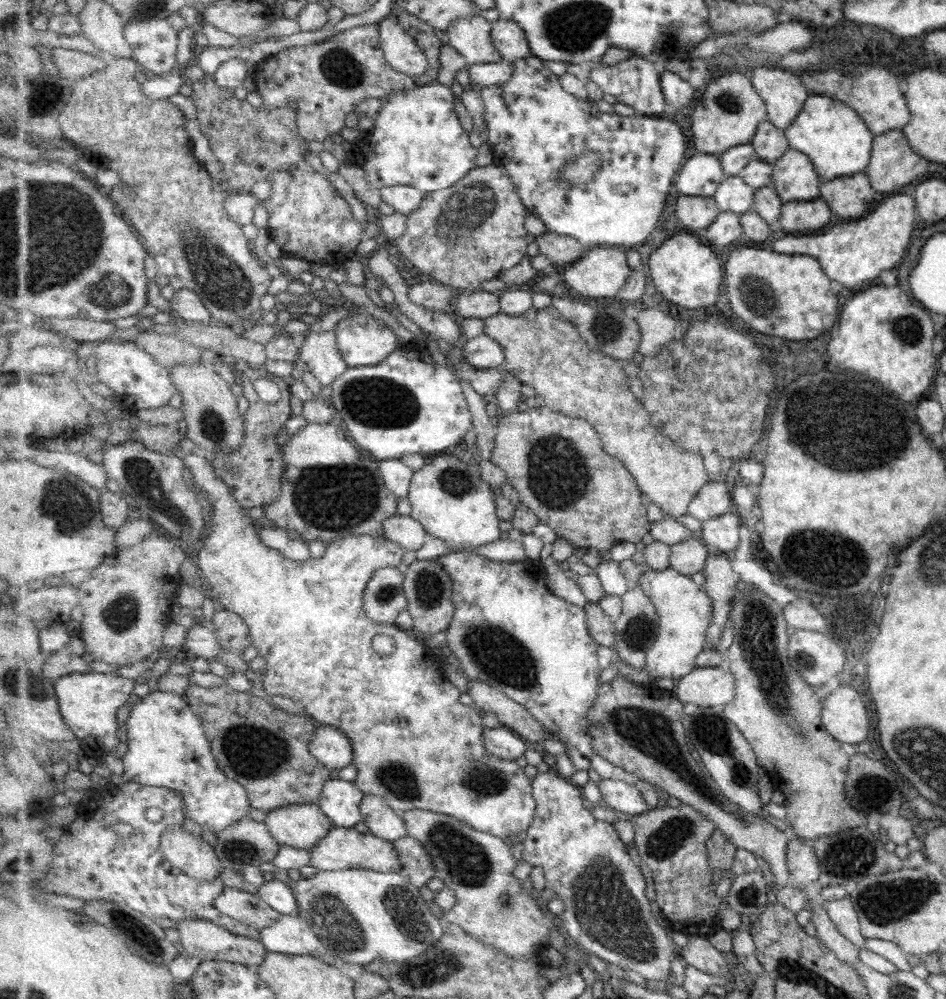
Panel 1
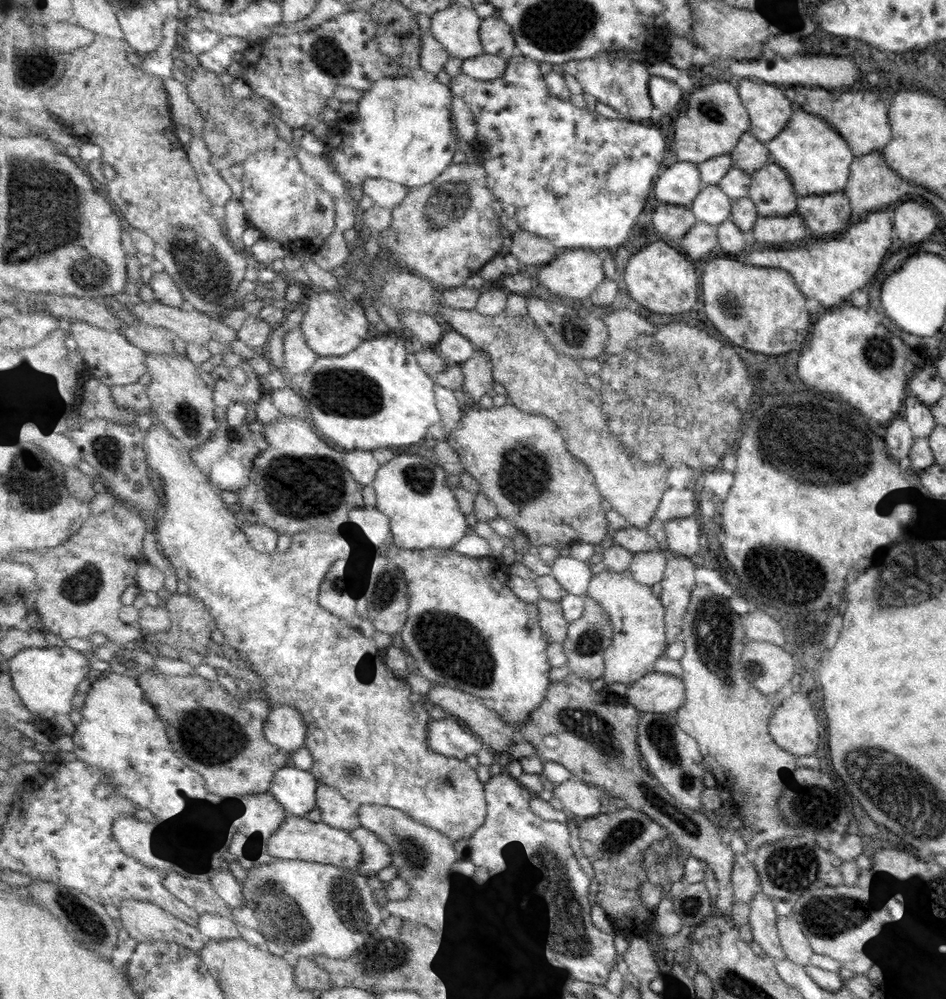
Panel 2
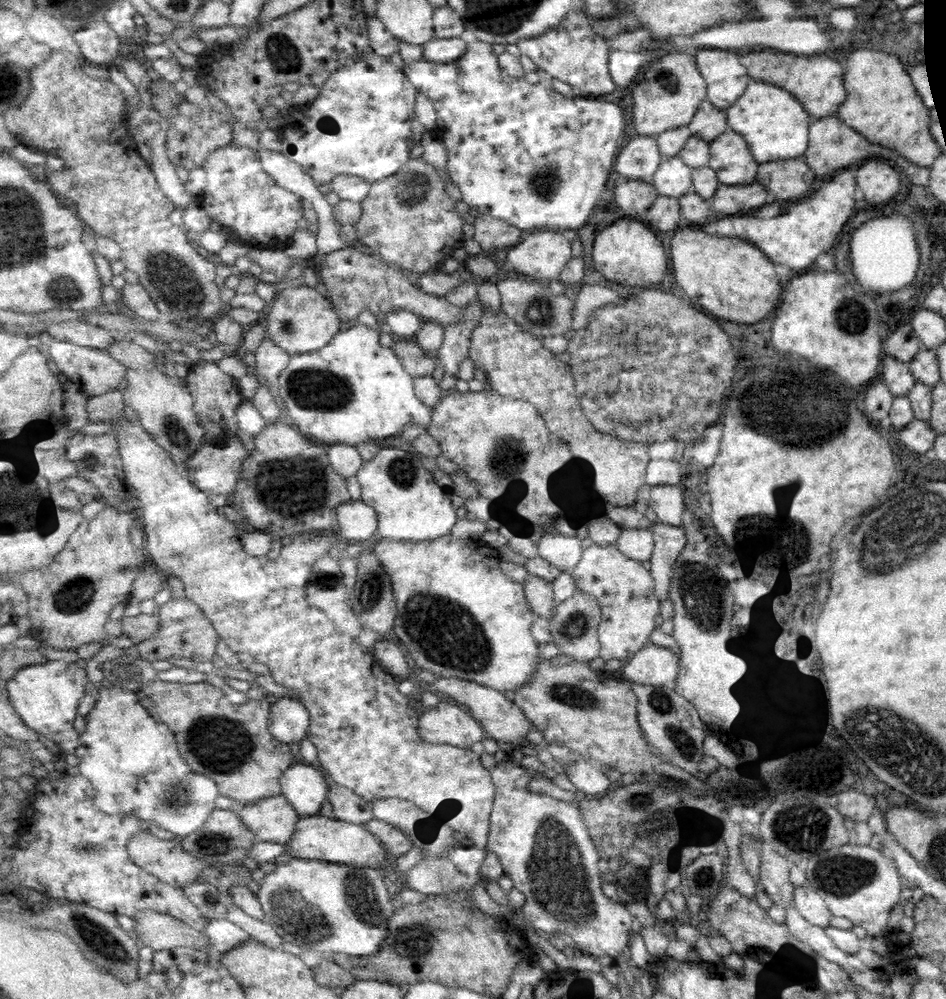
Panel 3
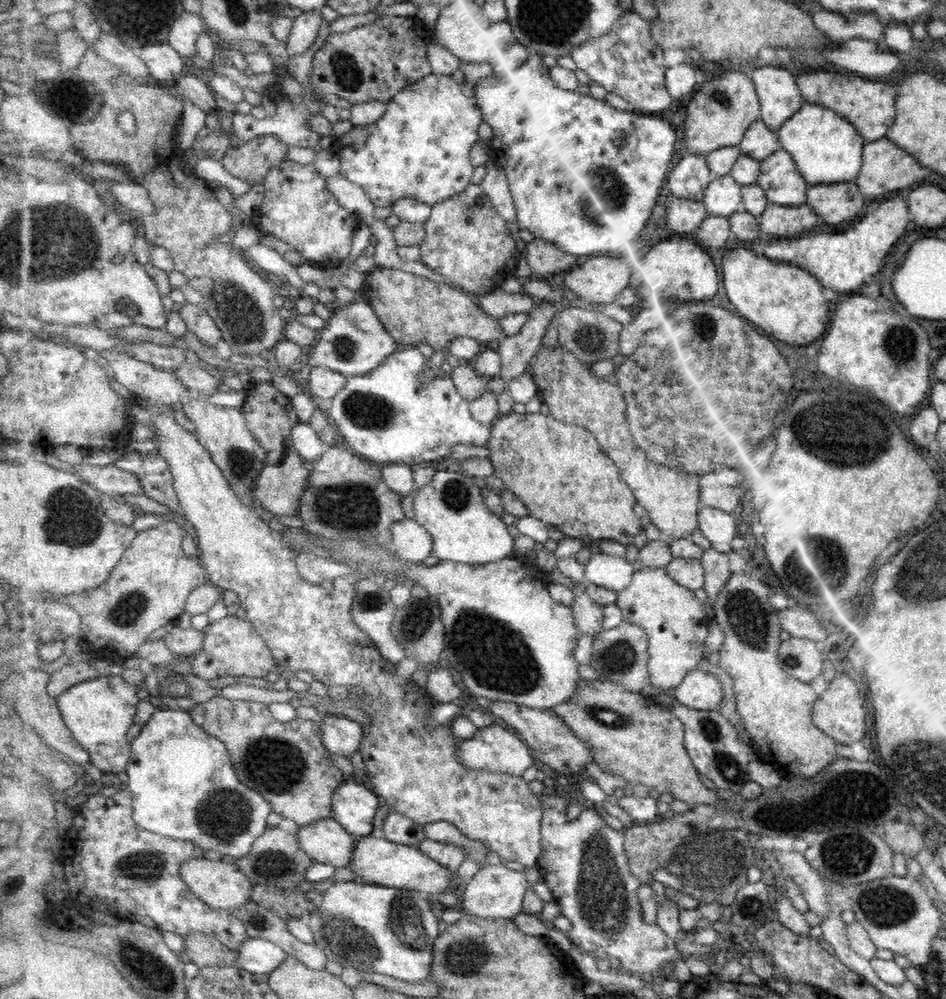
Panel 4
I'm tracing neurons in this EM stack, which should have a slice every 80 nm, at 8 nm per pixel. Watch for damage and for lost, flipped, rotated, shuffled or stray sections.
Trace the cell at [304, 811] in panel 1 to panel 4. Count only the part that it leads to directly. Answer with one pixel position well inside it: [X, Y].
[328, 841]

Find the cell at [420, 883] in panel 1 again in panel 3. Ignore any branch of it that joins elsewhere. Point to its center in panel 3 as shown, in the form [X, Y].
[398, 844]

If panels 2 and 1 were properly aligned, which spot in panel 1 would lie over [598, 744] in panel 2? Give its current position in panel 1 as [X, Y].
[646, 741]

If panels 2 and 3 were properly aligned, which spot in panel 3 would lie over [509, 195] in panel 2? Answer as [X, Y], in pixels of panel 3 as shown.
[473, 179]

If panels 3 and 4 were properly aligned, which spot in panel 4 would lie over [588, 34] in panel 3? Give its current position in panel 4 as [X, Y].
[643, 49]

